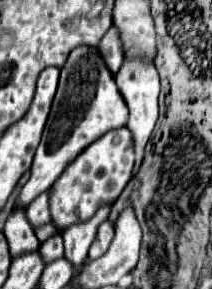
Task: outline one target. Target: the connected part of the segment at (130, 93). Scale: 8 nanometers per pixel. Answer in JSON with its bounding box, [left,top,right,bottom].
[116,59,160,175]

